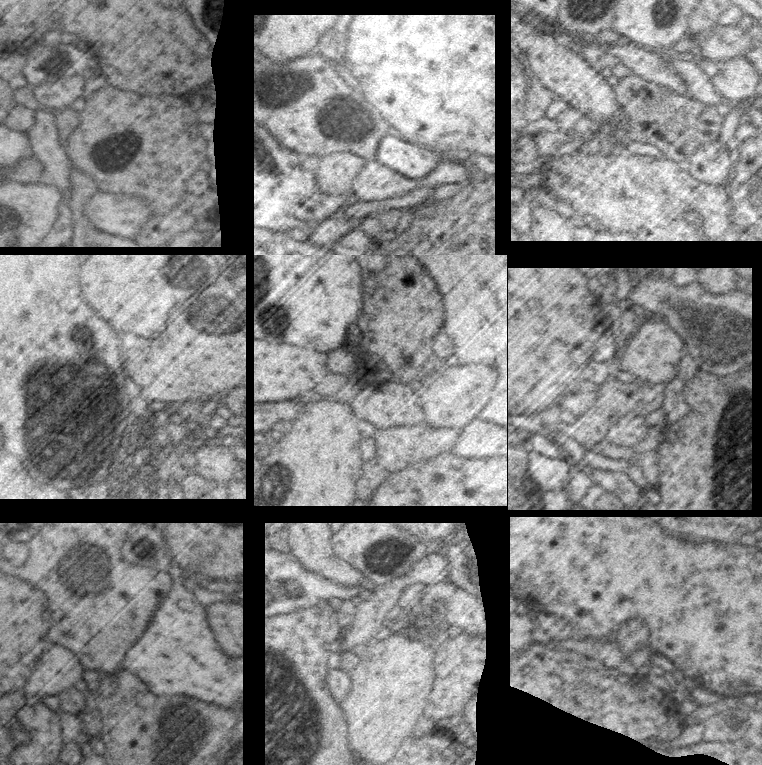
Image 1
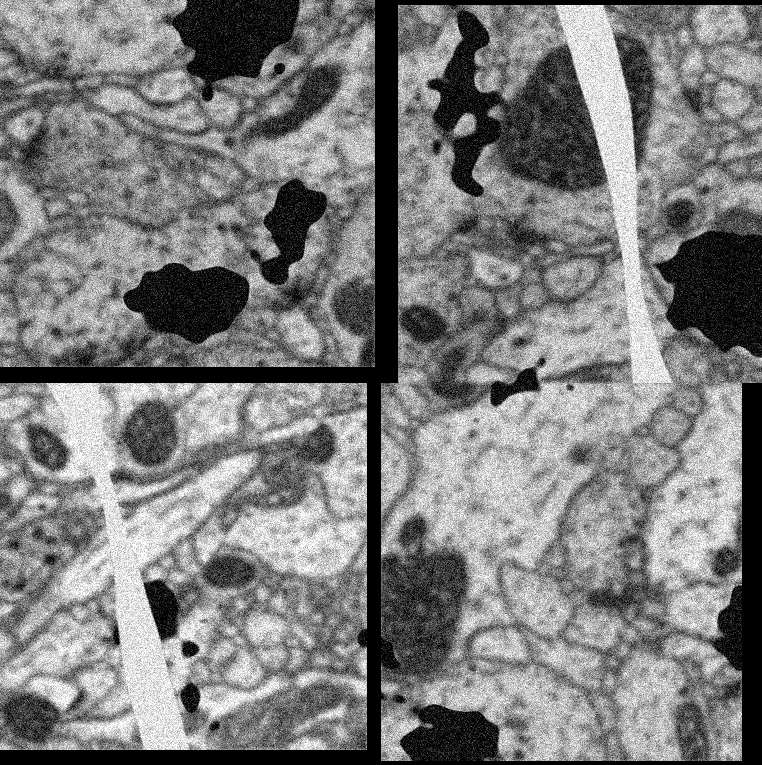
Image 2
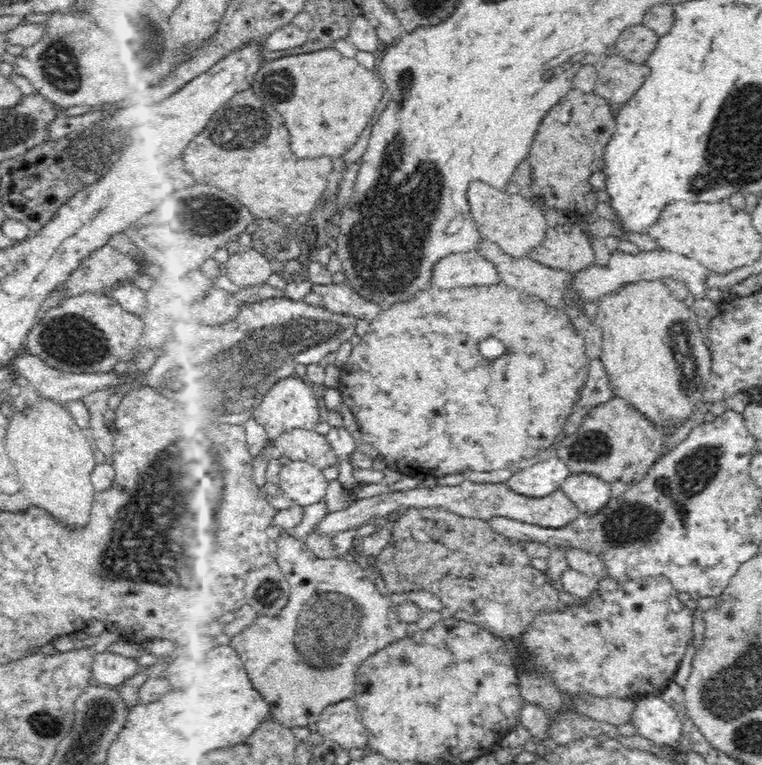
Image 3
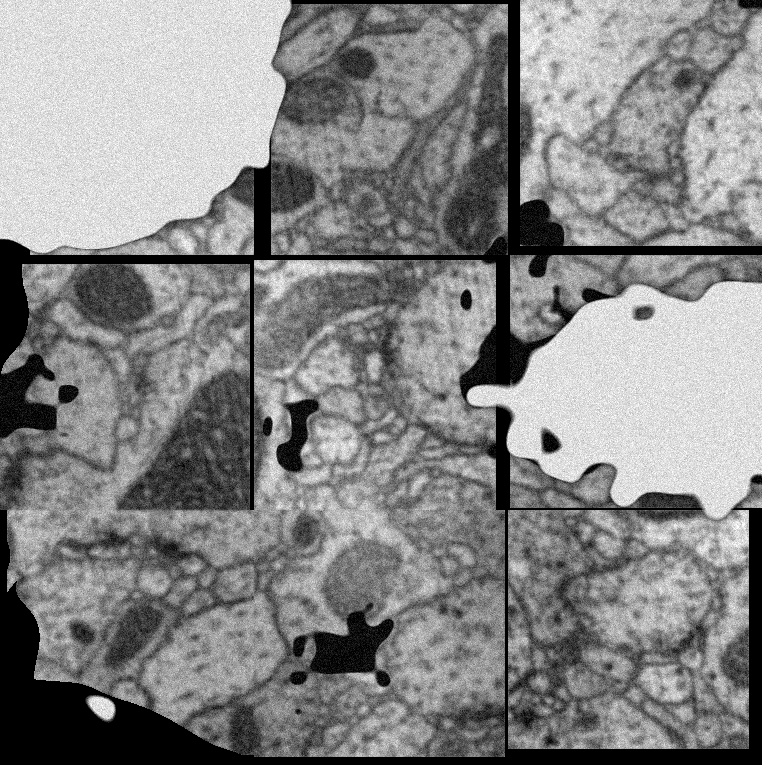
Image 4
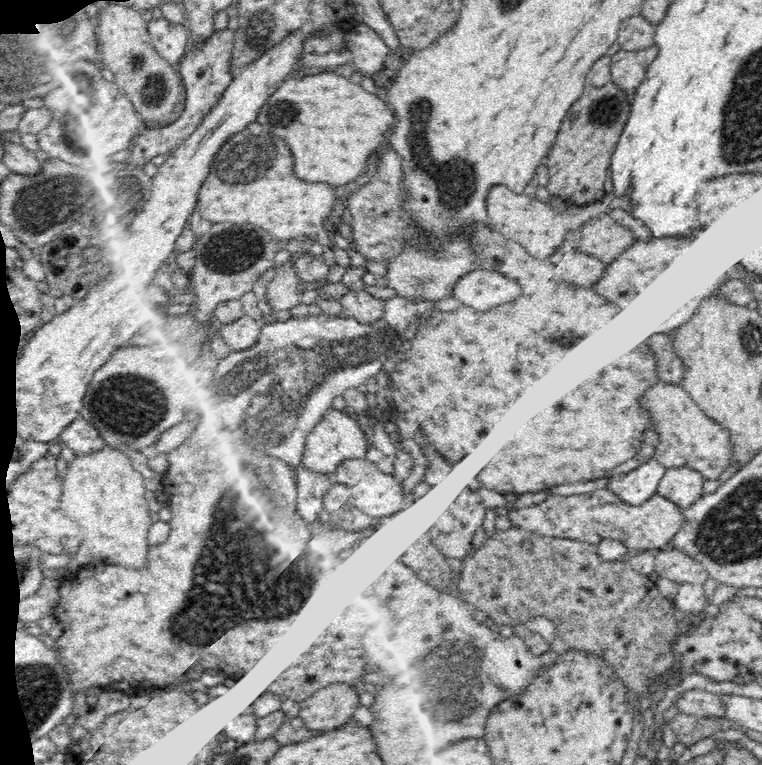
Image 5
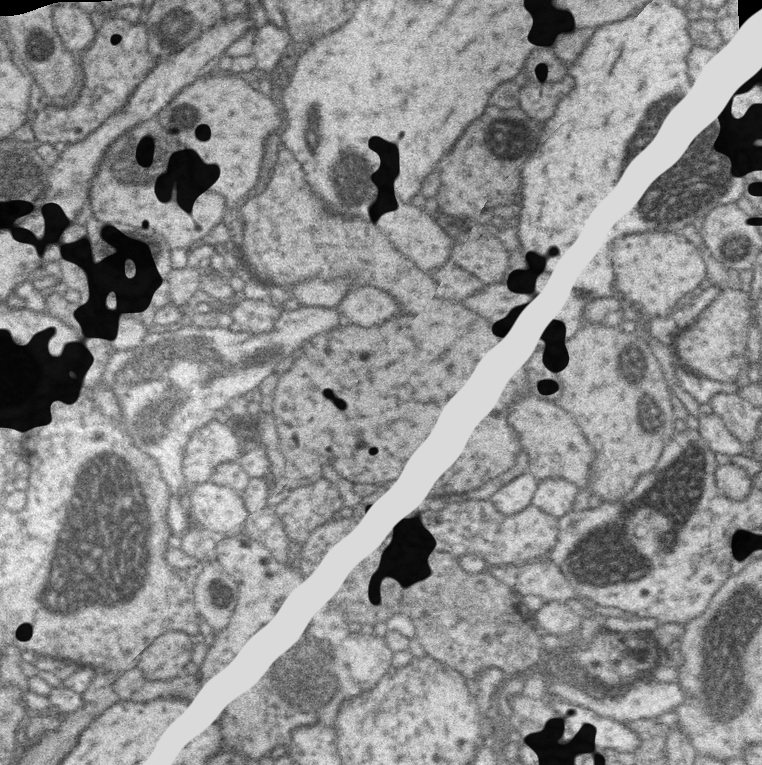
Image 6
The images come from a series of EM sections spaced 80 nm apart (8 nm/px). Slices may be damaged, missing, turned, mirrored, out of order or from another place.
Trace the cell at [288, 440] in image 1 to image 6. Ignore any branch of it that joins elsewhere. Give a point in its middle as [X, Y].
[613, 385]

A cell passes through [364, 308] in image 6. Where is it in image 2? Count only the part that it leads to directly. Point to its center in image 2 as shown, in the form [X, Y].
[511, 645]

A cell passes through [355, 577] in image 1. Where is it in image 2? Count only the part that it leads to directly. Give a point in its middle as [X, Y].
[231, 572]

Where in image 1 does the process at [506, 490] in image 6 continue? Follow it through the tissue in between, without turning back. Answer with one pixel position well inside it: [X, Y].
[415, 163]

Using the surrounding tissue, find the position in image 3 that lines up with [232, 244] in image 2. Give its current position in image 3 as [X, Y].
[592, 643]

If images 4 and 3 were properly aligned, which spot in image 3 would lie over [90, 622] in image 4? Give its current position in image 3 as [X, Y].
[51, 712]

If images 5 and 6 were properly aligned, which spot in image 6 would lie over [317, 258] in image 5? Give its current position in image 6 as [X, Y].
[217, 271]

